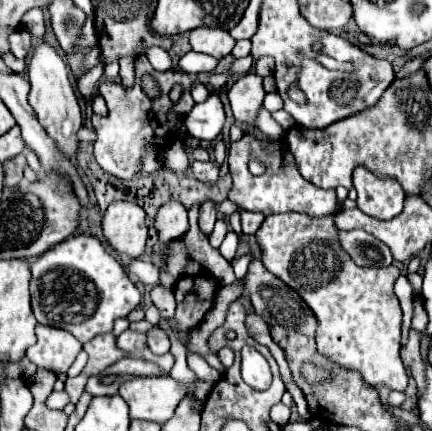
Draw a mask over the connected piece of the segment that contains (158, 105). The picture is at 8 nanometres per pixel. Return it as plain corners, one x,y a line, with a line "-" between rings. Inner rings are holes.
145,55
137,57
135,85
131,89
125,89
123,83
103,81
99,85
99,93
103,95
105,103
107,103
109,115
107,117
93,117
93,129
97,133
93,153
95,153
95,159
97,159
99,167
103,171
111,173
117,179
133,179
135,175
139,175
141,167
143,167
145,151
151,145
153,147
165,147
173,139
173,127
175,125
169,121
169,113
175,113
177,117
185,117
193,109
195,101
191,97
191,85
193,85
193,79
179,69
169,69
169,71
163,71
163,73
155,71
-
145,73
151,73
157,79
157,83
161,85
161,95
155,101
151,101
139,87
139,81
-
175,83
181,83
185,87
185,93
183,93
183,97
177,105
171,105
169,91

